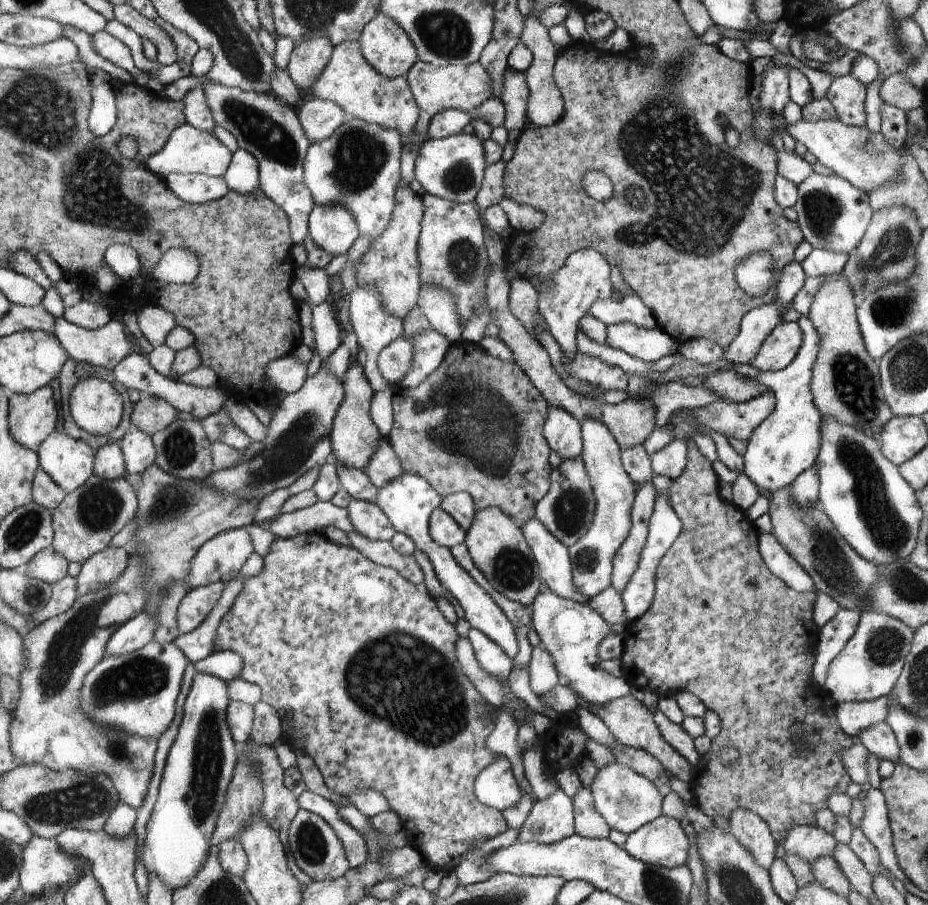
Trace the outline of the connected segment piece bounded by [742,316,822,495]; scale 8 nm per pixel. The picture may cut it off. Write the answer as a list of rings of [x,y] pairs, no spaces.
[[[807,316],[797,322],[802,334],[797,357],[784,370],[749,372],[752,378],[770,389],[776,397],[774,412],[754,430],[742,455],[744,475],[754,483],[761,495],[774,494],[776,490],[790,486],[799,474],[816,464],[820,452],[822,415],[814,404],[810,390],[812,366],[820,350],[820,336]]]

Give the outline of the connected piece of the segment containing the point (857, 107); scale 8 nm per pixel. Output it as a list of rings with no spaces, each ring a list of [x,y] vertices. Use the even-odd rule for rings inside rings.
[[[853,75],[835,76],[825,96],[834,106],[838,119],[846,126],[854,128],[866,126],[866,112],[864,112],[866,86]]]

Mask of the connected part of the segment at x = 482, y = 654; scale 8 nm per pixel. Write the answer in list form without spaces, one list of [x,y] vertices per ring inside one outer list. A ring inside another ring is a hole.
[[[471,628],[467,637],[471,642],[480,668],[484,668],[484,672],[490,676],[508,680],[513,662],[512,659],[505,656],[504,650],[476,628]]]

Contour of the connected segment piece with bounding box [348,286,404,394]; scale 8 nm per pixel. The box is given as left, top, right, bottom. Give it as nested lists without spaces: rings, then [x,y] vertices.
[[[357,286],[357,289],[353,290],[350,296],[348,310],[351,325],[358,338],[360,348],[364,350],[362,355],[365,359],[365,365],[362,368],[362,372],[364,372],[364,378],[368,380],[372,392],[376,394],[376,392],[386,390],[386,386],[390,384],[385,380],[384,376],[380,374],[380,370],[378,370],[378,354],[380,354],[380,351],[386,348],[388,344],[392,344],[394,340],[404,338],[404,327],[402,326],[402,320],[400,320],[400,318],[396,318],[394,314],[390,314],[382,308],[382,304],[380,304],[381,296],[374,286]]]

